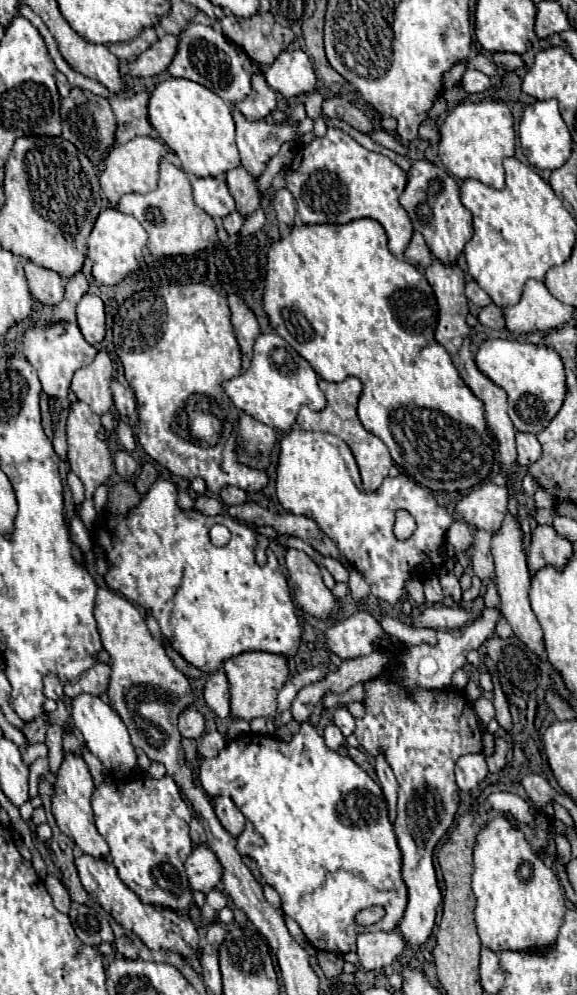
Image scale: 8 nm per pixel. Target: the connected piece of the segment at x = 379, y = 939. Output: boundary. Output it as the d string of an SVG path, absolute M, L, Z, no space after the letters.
M399 930L359 934L357 938L359 962L365 970L381 970L393 964L401 956L403 948L405 940L401 938Z

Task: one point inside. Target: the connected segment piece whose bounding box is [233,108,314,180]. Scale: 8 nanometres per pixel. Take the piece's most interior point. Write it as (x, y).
(258, 142)

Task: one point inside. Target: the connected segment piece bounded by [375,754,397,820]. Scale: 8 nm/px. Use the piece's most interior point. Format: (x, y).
(384, 773)

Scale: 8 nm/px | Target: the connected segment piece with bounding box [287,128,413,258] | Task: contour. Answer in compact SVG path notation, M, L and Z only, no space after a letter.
M329 128L323 138L315 138L311 144L303 146L295 156L293 166L289 166L287 172L287 188L297 202L297 214L303 224L347 224L359 218L373 218L385 228L389 238L389 250L397 258L403 258L403 252L413 234L411 220L405 208L399 204L399 194L403 192L405 184L407 184L407 172L403 172L393 160L363 148L337 128Z

